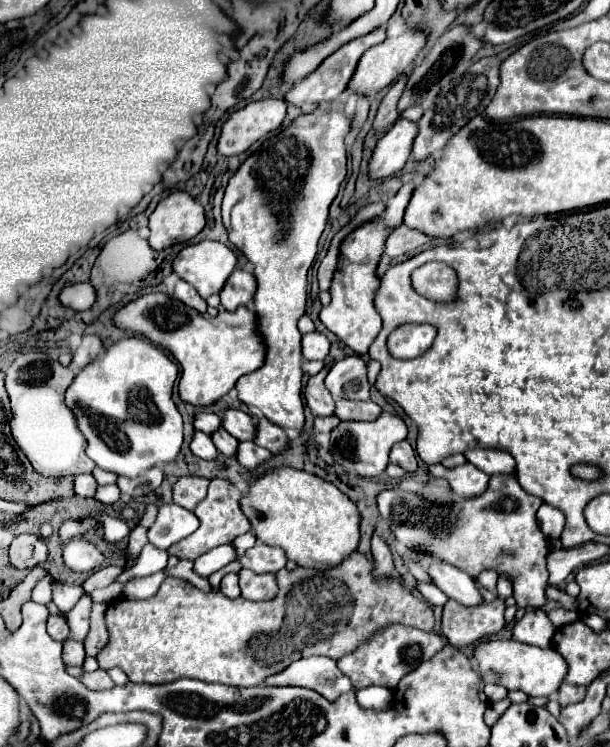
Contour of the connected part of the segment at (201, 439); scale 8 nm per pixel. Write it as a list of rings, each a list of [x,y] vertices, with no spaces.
[[[195,430],[195,436],[193,436],[193,442],[191,442],[191,452],[203,460],[213,460],[219,452],[217,448],[213,446],[211,442],[211,436],[209,434],[203,434],[199,430]]]

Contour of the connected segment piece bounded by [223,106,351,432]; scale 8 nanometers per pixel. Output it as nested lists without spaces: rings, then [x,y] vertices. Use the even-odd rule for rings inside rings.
[[[317,106],[315,112],[299,116],[289,128],[277,134],[273,140],[265,140],[257,152],[253,152],[235,176],[229,180],[223,198],[223,222],[229,232],[229,242],[237,246],[247,260],[253,264],[257,278],[255,310],[261,318],[261,332],[265,332],[267,356],[265,364],[239,378],[237,392],[239,400],[247,406],[255,406],[261,414],[283,430],[303,430],[305,408],[303,408],[303,368],[301,368],[301,332],[297,330],[299,318],[305,314],[307,300],[307,272],[317,256],[317,242],[325,228],[329,206],[339,192],[339,186],[347,174],[347,148],[345,136],[351,130],[351,122],[343,116],[343,110],[323,112]]]

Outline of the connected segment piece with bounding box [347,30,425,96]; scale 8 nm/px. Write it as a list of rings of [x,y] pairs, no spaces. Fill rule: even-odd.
[[[407,30],[399,38],[387,38],[385,42],[369,48],[361,56],[355,68],[355,74],[351,82],[347,84],[347,90],[353,94],[361,94],[361,96],[375,96],[379,90],[387,88],[393,80],[397,80],[403,72],[411,68],[415,56],[421,52],[423,46],[425,46],[425,34],[421,34],[421,30]]]

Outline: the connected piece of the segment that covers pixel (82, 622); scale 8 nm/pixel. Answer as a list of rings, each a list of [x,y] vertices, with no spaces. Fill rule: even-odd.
[[[85,594],[77,602],[77,606],[71,612],[67,612],[67,620],[69,620],[69,628],[71,628],[71,636],[69,638],[85,640],[85,634],[89,630],[89,612],[91,612],[91,600]]]

